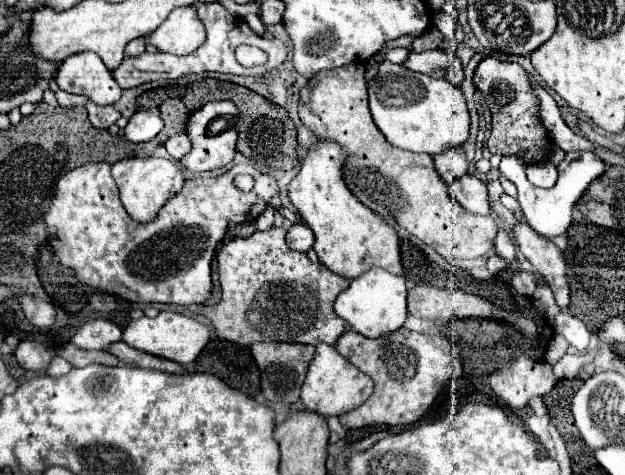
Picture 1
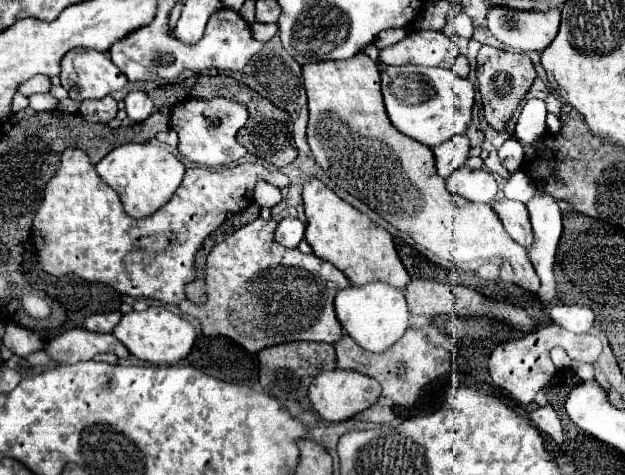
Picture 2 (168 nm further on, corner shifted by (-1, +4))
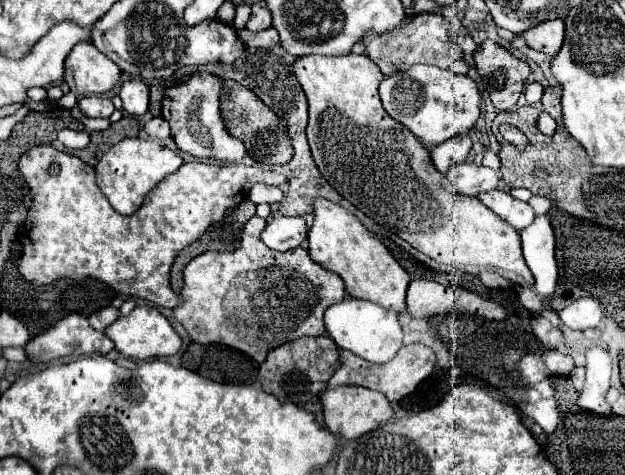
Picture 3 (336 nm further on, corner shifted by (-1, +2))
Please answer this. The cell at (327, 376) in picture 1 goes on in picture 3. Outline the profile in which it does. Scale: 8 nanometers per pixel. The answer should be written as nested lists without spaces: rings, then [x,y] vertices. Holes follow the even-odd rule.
[[[344,385],[344,387],[336,387],[336,389],[328,389],[322,393],[322,403],[324,403],[324,423],[332,433],[338,433],[346,439],[358,439],[366,433],[370,433],[372,429],[384,425],[386,421],[390,421],[394,417],[394,409],[390,405],[390,401],[378,393],[378,391],[370,391],[366,387],[354,387],[354,385]]]

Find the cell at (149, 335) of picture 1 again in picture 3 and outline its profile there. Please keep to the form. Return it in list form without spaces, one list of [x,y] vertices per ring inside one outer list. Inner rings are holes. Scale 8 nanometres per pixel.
[[[138,305],[128,315],[118,317],[112,325],[106,327],[106,335],[114,341],[116,349],[124,357],[130,357],[136,361],[146,361],[146,359],[154,359],[154,357],[170,357],[182,345],[180,335],[172,329],[168,319],[152,305]]]

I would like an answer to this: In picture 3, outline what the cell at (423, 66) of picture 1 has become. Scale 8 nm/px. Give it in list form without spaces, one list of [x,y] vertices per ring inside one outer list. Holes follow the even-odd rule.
[[[424,11],[418,13],[414,17],[406,17],[402,21],[400,29],[392,29],[386,31],[382,35],[376,33],[368,33],[366,37],[362,37],[362,45],[364,45],[364,53],[380,67],[380,71],[384,75],[394,75],[396,71],[406,71],[416,63],[428,63],[428,65],[438,65],[438,67],[446,67],[448,59],[456,57],[456,49],[454,49],[454,41],[450,37],[450,23],[444,15],[440,13],[432,13],[432,11]]]

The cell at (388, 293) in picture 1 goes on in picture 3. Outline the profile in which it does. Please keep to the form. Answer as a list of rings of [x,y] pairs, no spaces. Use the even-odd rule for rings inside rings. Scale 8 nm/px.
[[[346,297],[344,301],[330,305],[326,309],[324,325],[326,325],[328,335],[334,339],[334,343],[340,349],[352,351],[354,355],[358,355],[370,363],[386,363],[402,347],[402,327],[398,323],[398,315],[372,301]]]

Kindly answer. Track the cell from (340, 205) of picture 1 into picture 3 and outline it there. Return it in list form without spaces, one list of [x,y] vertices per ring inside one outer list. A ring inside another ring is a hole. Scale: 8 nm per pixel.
[[[316,199],[314,225],[308,233],[308,243],[310,257],[328,271],[338,273],[350,297],[380,303],[386,309],[394,309],[394,313],[398,315],[406,313],[404,299],[410,275],[400,267],[400,263],[382,245],[382,241],[376,239],[350,211],[328,199]]]

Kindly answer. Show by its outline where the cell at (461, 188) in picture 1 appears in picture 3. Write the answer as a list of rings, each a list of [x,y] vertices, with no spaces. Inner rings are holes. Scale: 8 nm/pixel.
[[[470,161],[462,165],[452,165],[446,177],[456,193],[470,197],[476,197],[482,191],[492,191],[498,187],[498,175],[490,167],[476,165]]]

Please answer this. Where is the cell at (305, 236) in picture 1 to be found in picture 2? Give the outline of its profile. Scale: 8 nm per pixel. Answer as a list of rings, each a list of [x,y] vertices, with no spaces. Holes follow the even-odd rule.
[[[282,219],[276,227],[276,241],[284,247],[298,247],[298,243],[304,239],[306,233],[306,223],[302,223],[300,219]]]

